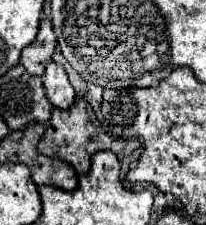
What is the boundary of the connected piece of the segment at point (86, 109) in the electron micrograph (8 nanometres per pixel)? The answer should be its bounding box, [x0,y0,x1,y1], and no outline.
[38,100,122,176]

